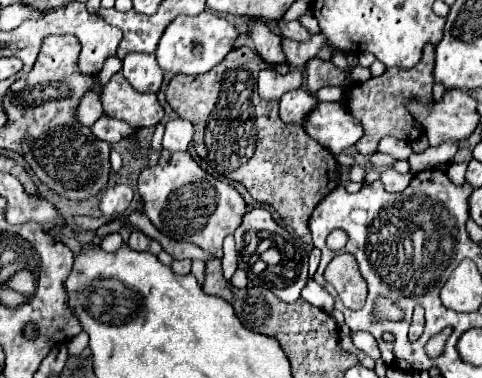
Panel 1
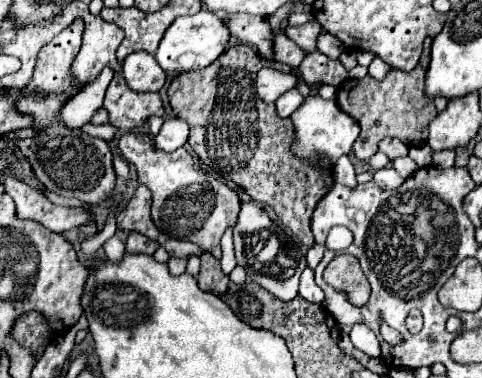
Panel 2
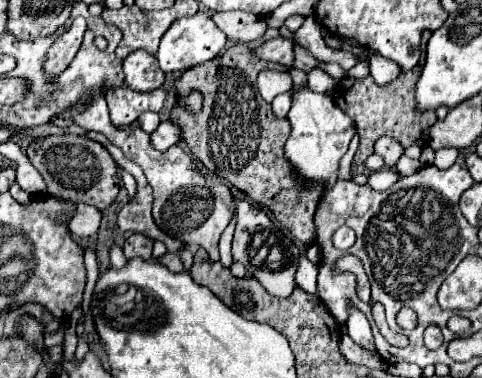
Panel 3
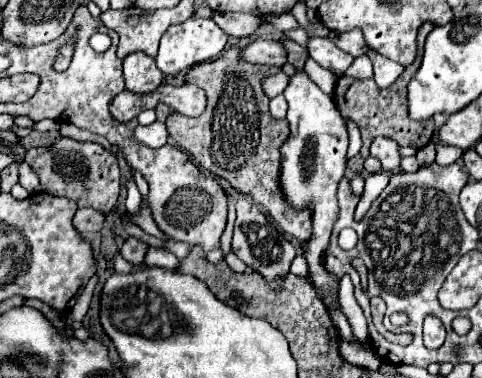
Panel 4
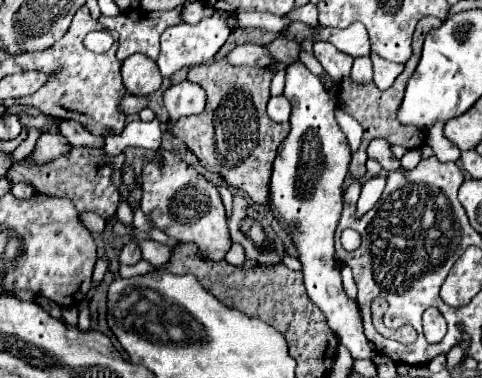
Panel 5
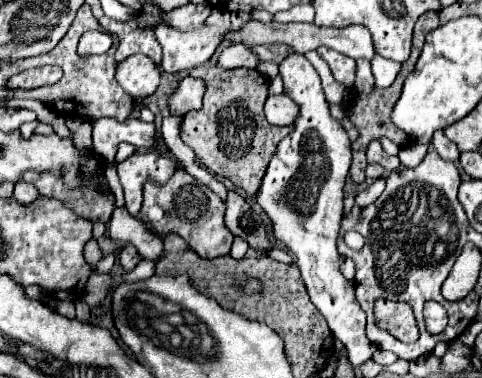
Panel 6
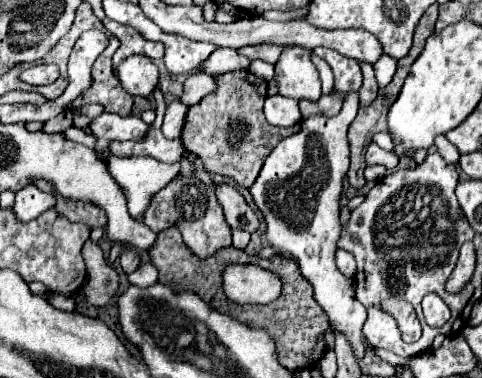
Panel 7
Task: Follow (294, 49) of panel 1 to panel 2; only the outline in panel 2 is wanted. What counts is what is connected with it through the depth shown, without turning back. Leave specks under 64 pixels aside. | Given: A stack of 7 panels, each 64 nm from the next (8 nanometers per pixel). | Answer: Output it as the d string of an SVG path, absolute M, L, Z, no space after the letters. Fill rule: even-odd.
M322 30L318 36L318 48L322 54L326 54L332 60L336 60L340 56L340 52L344 52L344 44L326 30ZM276 34L274 44L272 44L272 60L288 64L292 70L300 66L300 60L304 58L304 50L296 48L292 40L288 40L286 34Z

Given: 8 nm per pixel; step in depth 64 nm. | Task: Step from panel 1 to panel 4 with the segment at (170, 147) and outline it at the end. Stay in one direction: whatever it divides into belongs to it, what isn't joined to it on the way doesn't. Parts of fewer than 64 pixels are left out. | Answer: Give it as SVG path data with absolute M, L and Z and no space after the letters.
M156 120L156 122L148 124L148 126L138 124L138 126L134 128L134 132L132 132L132 138L134 138L136 142L148 146L148 148L160 148L160 146L166 144L168 130L166 130L166 126L164 126L162 122Z

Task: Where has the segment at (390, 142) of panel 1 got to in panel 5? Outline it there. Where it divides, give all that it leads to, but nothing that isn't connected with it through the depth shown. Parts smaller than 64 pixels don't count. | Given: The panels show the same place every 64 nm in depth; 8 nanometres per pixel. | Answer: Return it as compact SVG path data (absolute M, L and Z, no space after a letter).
M376 138L376 140L370 142L370 146L368 146L368 158L378 160L382 164L382 168L388 170L388 172L400 168L400 160L392 156L390 144L386 140L382 140L382 138Z

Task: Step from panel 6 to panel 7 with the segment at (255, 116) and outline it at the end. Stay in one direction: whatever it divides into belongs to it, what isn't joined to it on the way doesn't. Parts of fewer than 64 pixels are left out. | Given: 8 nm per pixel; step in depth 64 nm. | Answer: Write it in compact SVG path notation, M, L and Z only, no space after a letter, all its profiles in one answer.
M240 70L240 72L228 72L224 76L218 76L218 88L216 92L212 92L212 96L206 96L198 106L190 106L188 114L186 114L186 124L182 130L182 144L188 152L196 154L202 162L204 168L212 174L220 174L226 178L232 178L234 182L238 182L244 188L252 186L252 180L258 176L264 158L268 156L268 152L288 134L300 132L300 124L290 126L288 130L282 130L278 126L272 126L266 122L264 114L262 114L262 104L266 100L266 80L256 78L254 74L250 74L248 70Z

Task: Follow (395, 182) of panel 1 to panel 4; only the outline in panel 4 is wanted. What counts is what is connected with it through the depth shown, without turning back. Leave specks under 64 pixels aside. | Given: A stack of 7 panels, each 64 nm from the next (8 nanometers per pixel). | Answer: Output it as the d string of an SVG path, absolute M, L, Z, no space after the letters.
M376 172L376 174L370 174L370 176L366 178L364 194L362 194L360 202L358 202L356 216L362 218L362 216L368 212L368 208L372 206L372 202L374 202L374 200L380 196L380 192L386 188L388 180L390 180L390 174L386 174L386 172Z

